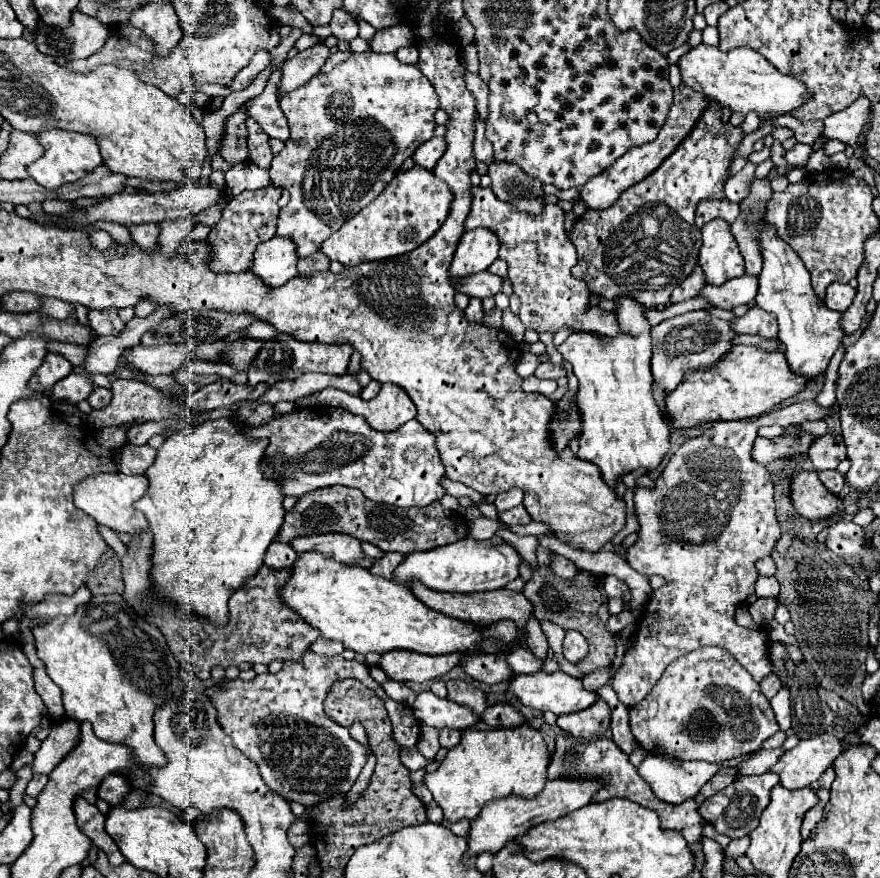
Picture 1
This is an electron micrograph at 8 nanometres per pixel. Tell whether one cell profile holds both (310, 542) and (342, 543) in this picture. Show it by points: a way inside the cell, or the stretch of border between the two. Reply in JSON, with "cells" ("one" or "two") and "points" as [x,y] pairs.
{"cells":"one","points":[[326,539]]}

